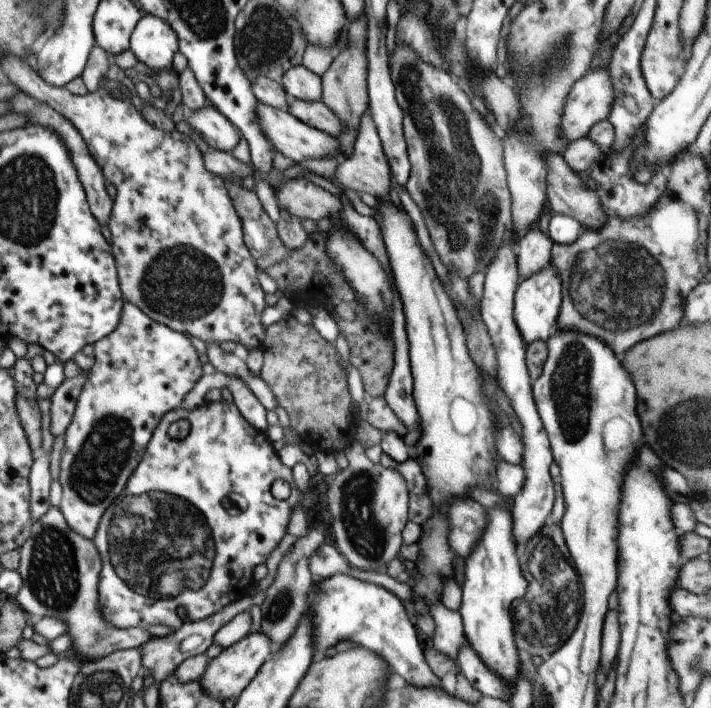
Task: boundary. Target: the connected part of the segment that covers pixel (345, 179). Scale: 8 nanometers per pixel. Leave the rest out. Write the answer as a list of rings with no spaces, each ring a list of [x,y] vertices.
[[[370,108],[368,112],[362,116],[358,136],[356,136],[356,142],[354,142],[354,152],[350,158],[344,157],[340,154],[337,157],[338,168],[334,172],[334,180],[340,187],[346,190],[354,190],[356,194],[370,194],[374,198],[386,198],[389,196],[390,188],[394,186],[391,177],[391,170],[387,158],[382,148],[382,142],[380,136],[378,136],[378,130],[376,130],[376,124],[372,120],[372,114],[370,114]]]

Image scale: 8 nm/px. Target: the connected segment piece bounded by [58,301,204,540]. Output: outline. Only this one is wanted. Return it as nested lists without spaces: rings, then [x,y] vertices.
[[[131,301],[124,304],[123,318],[120,326],[114,332],[111,332],[110,335],[100,339],[98,343],[94,343],[95,362],[89,369],[85,385],[82,387],[82,392],[80,392],[77,398],[72,422],[68,426],[68,430],[64,432],[64,450],[62,450],[60,459],[58,479],[62,485],[63,495],[59,508],[63,511],[67,523],[71,525],[74,532],[80,533],[80,536],[85,536],[88,540],[94,540],[107,508],[120,498],[122,491],[128,484],[128,480],[130,480],[130,476],[132,476],[132,473],[136,470],[136,466],[144,458],[146,447],[150,439],[154,438],[156,427],[162,422],[164,414],[170,412],[170,410],[174,410],[174,408],[178,408],[182,404],[184,397],[198,384],[198,380],[204,376],[204,364],[200,362],[198,355],[198,352],[195,352],[194,345],[192,345],[186,334],[178,332],[176,329],[168,328],[168,325],[160,324],[159,321],[152,320],[152,317],[149,317],[139,305],[132,304]]]

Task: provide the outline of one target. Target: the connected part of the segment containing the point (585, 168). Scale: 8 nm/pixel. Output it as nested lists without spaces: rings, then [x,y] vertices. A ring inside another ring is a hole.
[[[582,137],[567,145],[562,156],[566,160],[566,164],[581,175],[587,175],[589,173],[590,166],[602,156],[602,152],[605,151],[600,148],[596,142],[592,142],[590,138]]]

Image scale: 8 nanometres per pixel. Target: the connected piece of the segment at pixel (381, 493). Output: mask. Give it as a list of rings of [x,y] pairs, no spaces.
[[[356,440],[343,450],[348,467],[327,478],[324,498],[327,513],[332,516],[329,530],[334,532],[334,545],[342,556],[358,570],[382,574],[402,548],[402,530],[409,520],[409,492],[399,470],[372,462],[364,451]]]

